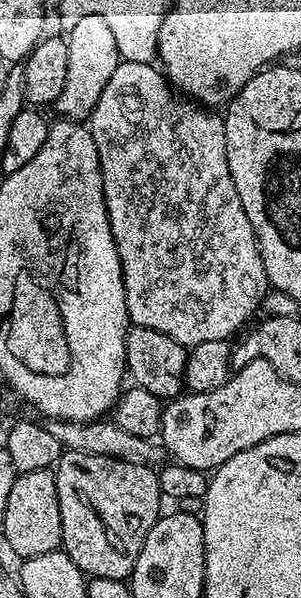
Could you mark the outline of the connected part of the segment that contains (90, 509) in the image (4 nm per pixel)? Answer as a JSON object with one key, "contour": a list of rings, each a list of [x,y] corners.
{"contour":[[[65,450],[54,469],[62,515],[61,548],[85,576],[127,580],[164,504],[159,474],[148,465]]]}

